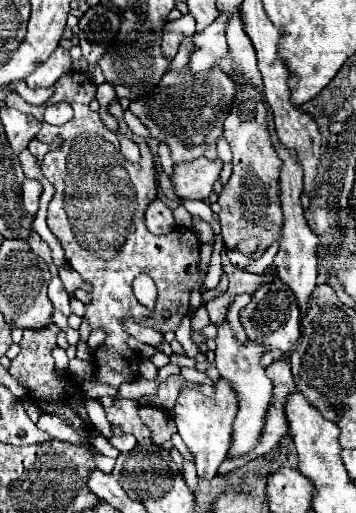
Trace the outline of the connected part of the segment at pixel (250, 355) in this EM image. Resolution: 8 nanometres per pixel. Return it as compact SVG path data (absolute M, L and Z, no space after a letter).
M223 319L217 325L217 337L215 337L217 349L215 349L215 365L219 369L221 379L229 383L229 387L237 395L237 415L233 421L233 435L231 435L231 447L227 457L237 459L253 451L263 435L271 397L273 397L273 381L265 375L265 367L261 367L261 357L267 353L267 347L263 343L247 339L245 343L235 339L235 333L227 319Z

